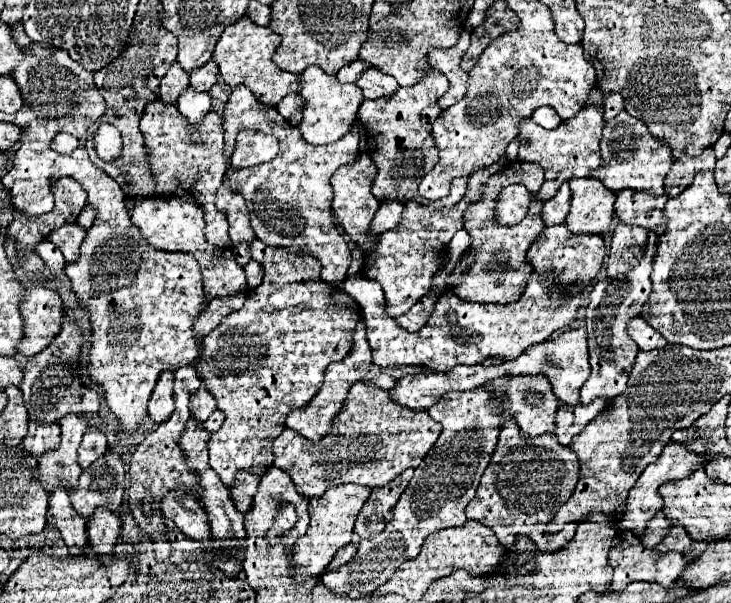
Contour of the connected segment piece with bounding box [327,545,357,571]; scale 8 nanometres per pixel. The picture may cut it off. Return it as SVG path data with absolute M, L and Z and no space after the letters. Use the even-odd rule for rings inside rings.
M345 545L345 547L341 547L339 551L337 551L337 555L333 557L333 561L329 563L329 567L327 567L327 571L333 571L333 569L339 569L341 565L345 565L345 563L349 563L353 557L355 557L355 553L357 553L357 549L355 549L355 545Z

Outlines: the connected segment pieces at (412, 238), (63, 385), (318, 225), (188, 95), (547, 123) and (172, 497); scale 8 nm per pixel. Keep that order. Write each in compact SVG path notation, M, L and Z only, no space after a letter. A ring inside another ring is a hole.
M487 167L485 171L477 171L477 175L469 177L469 191L467 191L465 199L461 199L453 207L433 209L433 207L419 205L415 201L405 203L405 211L403 211L399 227L395 227L393 231L387 231L385 235L379 237L379 241L371 253L373 263L367 263L367 271L363 271L363 275L377 281L383 287L385 297L387 297L387 313L391 317L399 317L399 315L407 313L421 297L425 297L429 293L433 275L443 267L443 263L449 257L451 237L459 229L463 229L463 213L467 211L467 207L471 203L477 203L481 199L483 187L485 187L487 179L493 175L493 171L489 171L489 169L493 169L493 167Z
M65 315L61 335L57 335L57 341L53 341L45 351L37 353L29 359L27 367L23 369L23 397L25 407L29 411L29 421L37 421L41 425L59 423L65 415L89 415L99 411L99 395L95 389L89 389L81 385L79 381L79 355L81 355L81 343L83 333L77 321L71 321L69 315Z
M247 87L233 89L229 103L225 105L223 127L225 127L225 155L233 151L233 143L241 127L277 135L279 139L281 151L273 161L231 173L233 177L231 181L237 185L239 193L247 203L251 227L255 229L257 239L269 243L271 247L283 247L289 249L291 253L307 253L315 257L323 267L321 281L341 283L351 263L351 251L333 221L331 209L333 193L329 179L337 167L353 163L353 159L357 159L361 137L357 127L351 127L349 135L345 135L337 143L311 145L301 137L297 127L291 127L283 119L276 107L265 107L263 103L257 103L257 99Z
M187 87L181 93L181 99L177 101L177 109L181 111L181 115L187 119L189 127L191 127L191 141L201 145L203 139L197 133L197 127L199 127L201 119L211 111L211 97L209 97L209 93L197 95L197 91L193 91L193 87Z
M539 107L539 109L533 113L531 119L533 119L537 125L545 127L545 129L555 129L555 127L559 127L559 123L561 123L559 115L557 115L551 107Z
M171 491L161 503L161 511L187 537L203 543L211 541L211 523L203 505L197 503L197 499L179 491Z

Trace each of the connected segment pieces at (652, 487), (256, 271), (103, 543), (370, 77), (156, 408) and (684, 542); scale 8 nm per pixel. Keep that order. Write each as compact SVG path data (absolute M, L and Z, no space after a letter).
M669 443L665 447L665 451L661 453L661 457L651 463L651 467L645 467L645 471L641 473L641 477L637 479L633 491L629 491L629 499L627 499L627 507L625 507L625 515L621 519L621 523L617 523L617 529L619 531L631 531L637 539L643 537L645 529L647 529L647 523L649 519L653 519L653 515L657 511L661 511L661 495L659 495L659 487L667 481L673 481L673 479L681 479L685 475L691 475L691 471L695 471L699 465L703 463L703 457L701 455L693 455L689 449L685 449L683 445L679 443Z
M251 261L245 267L245 273L247 273L247 285L249 285L249 289L259 287L263 283L263 267L257 261Z
M97 511L87 523L89 543L97 555L113 555L121 535L121 519L111 511Z
M375 67L367 69L361 79L357 81L357 87L363 91L365 99L381 99L381 97L391 97L399 85L393 77L377 71Z
M165 371L161 379L157 381L157 387L151 395L149 401L149 417L153 423L165 423L171 413L175 411L175 401L173 401L173 373Z
M671 527L669 533L661 539L661 543L655 549L659 553L667 553L667 551L687 553L691 549L691 539L689 539L689 535L685 535L683 527Z

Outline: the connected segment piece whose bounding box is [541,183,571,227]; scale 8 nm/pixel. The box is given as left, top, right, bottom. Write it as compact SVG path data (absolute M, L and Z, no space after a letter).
M565 183L565 187L561 187L561 191L557 191L557 195L543 205L541 219L547 227L561 225L565 221L565 215L569 211L569 195L571 195L569 183Z

